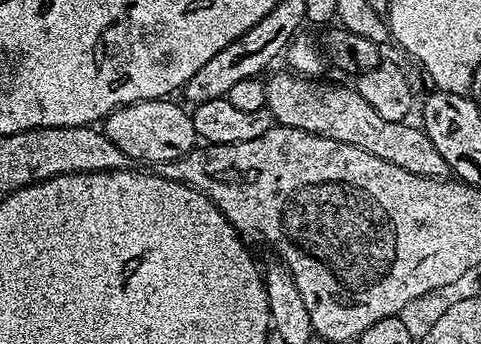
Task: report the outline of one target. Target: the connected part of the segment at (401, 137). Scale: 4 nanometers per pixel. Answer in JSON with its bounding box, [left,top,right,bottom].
[264,69,449,179]

